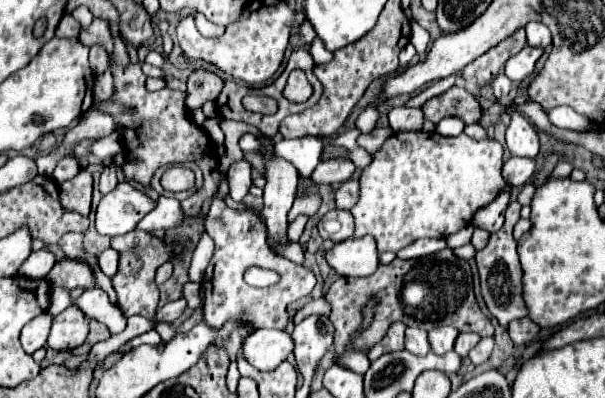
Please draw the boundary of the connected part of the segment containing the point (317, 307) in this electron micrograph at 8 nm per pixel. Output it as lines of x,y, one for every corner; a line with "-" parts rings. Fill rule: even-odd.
320,297
320,299
314,299
310,303
306,303
294,317
294,323
300,323
304,317
312,315
312,313
322,313
322,315
328,315
330,313
330,303
326,301
326,297

